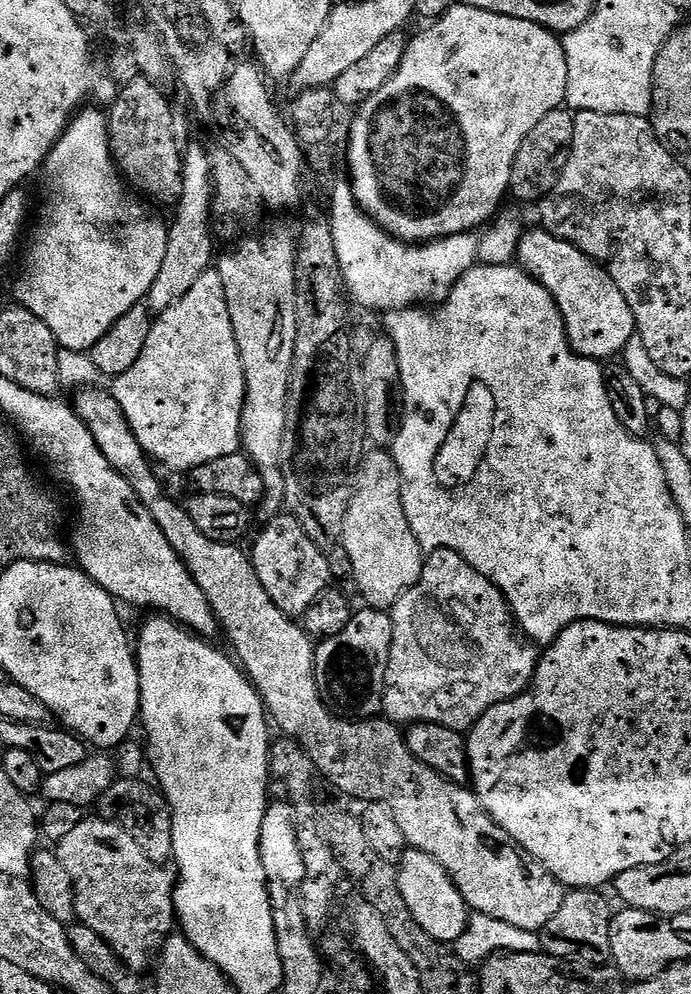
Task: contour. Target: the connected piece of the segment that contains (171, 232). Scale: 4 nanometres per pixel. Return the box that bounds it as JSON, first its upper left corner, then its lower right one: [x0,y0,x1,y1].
[146,144,214,313]

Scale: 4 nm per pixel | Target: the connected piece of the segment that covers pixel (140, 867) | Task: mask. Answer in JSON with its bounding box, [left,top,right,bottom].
[55,818,176,974]

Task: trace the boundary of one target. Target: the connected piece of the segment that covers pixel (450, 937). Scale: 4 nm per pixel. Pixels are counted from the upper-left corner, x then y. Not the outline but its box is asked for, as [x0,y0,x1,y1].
[398,848,470,946]

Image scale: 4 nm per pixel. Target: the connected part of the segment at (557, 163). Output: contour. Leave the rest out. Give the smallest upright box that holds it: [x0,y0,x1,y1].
[510,106,575,205]

